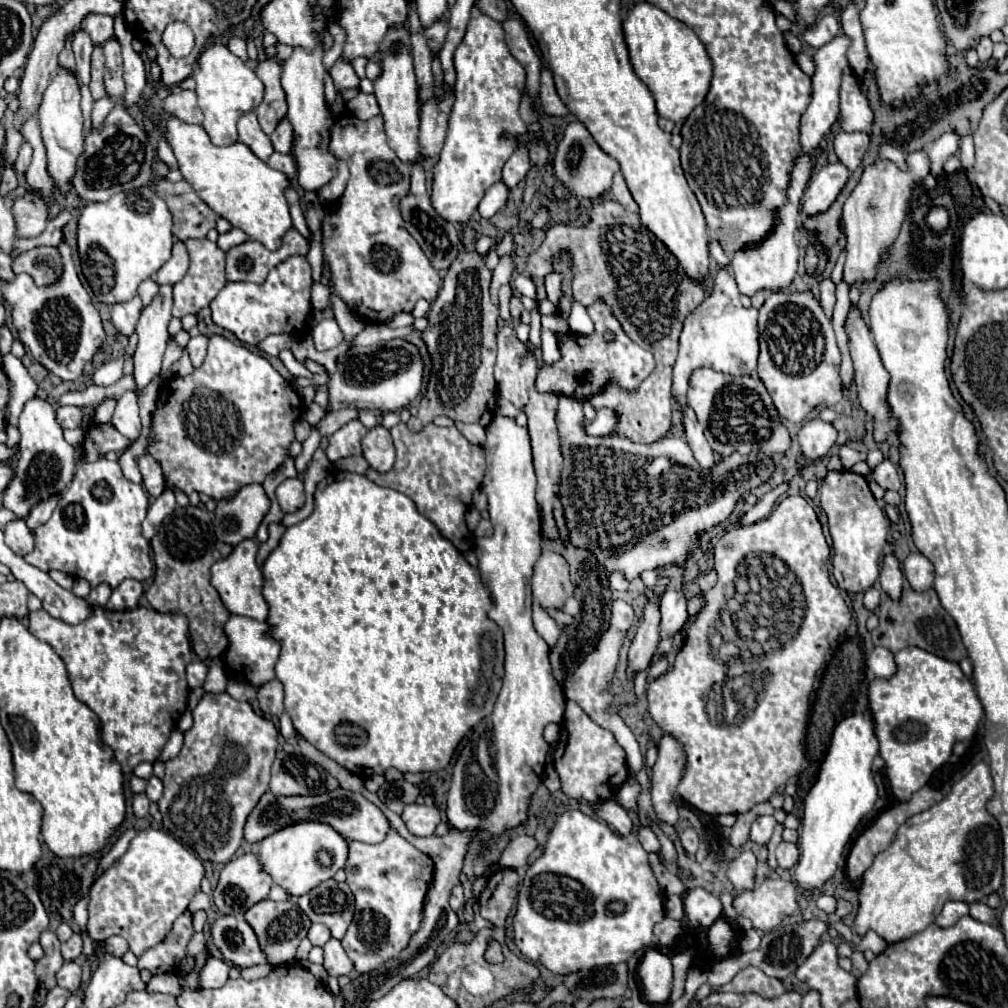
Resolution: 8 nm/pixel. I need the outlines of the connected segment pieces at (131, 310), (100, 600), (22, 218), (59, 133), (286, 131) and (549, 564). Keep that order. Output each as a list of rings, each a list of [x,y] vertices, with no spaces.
[[[139,296],[131,298],[129,302],[113,304],[111,306],[111,322],[117,328],[117,332],[123,336],[131,336],[135,332],[135,324],[139,320],[141,310],[143,310],[143,304],[141,304]]]
[[[99,584],[99,586],[95,586],[93,590],[91,590],[91,594],[87,596],[87,602],[91,604],[91,606],[105,606],[107,604],[107,600],[109,600],[109,596],[111,596],[111,586],[109,584]]]
[[[27,190],[21,198],[13,202],[11,210],[15,216],[19,238],[35,238],[45,230],[49,220],[49,208],[39,192]]]
[[[57,68],[47,90],[43,92],[43,102],[39,106],[39,124],[49,158],[47,168],[55,184],[61,188],[61,192],[71,190],[69,180],[73,178],[75,162],[83,152],[83,114],[79,102],[81,102],[81,92],[79,92],[77,76],[65,68]]]
[[[283,118],[279,122],[275,132],[271,134],[271,142],[273,142],[273,148],[277,152],[281,152],[281,154],[291,152],[291,148],[293,148],[293,128],[291,128],[291,122],[287,118]]]
[[[543,550],[535,562],[535,572],[531,578],[533,598],[543,608],[559,608],[569,596],[573,596],[573,584],[569,580],[569,566],[565,558],[557,552]]]

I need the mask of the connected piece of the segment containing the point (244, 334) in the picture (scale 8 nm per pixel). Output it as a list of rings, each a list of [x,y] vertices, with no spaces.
[[[291,256],[277,264],[263,284],[229,282],[211,300],[213,322],[233,332],[245,344],[259,344],[269,334],[289,334],[297,340],[309,332],[311,318],[311,266],[305,256]]]

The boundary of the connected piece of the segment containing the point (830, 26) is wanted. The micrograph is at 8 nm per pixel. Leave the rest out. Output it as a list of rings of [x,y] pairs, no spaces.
[[[823,16],[819,18],[819,22],[815,22],[815,26],[811,26],[811,30],[803,32],[803,40],[815,48],[831,42],[835,36],[841,34],[841,24],[835,16]]]

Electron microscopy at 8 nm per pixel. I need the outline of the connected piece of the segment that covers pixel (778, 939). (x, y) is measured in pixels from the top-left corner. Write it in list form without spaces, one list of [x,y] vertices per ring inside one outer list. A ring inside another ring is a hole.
[[[819,918],[803,920],[803,922],[797,922],[797,924],[791,924],[791,926],[785,926],[785,928],[781,926],[781,928],[775,928],[775,930],[771,930],[771,932],[767,932],[767,934],[763,936],[763,940],[761,940],[761,946],[759,946],[755,952],[739,954],[739,956],[735,956],[733,960],[723,960],[721,964],[725,966],[725,962],[727,962],[727,970],[719,970],[719,962],[715,962],[713,968],[709,970],[707,982],[697,990],[695,1000],[699,1002],[699,1000],[703,1000],[707,994],[711,994],[717,986],[723,986],[723,984],[731,982],[733,976],[735,976],[739,970],[747,968],[747,966],[757,966],[757,968],[761,968],[767,976],[773,976],[773,978],[785,978],[785,976],[789,976],[791,972],[795,972],[795,970],[807,960],[807,956],[811,954],[811,950],[815,950],[817,940],[821,942],[821,938],[823,938],[825,932],[827,932],[827,926],[825,926],[825,922],[819,920]]]

